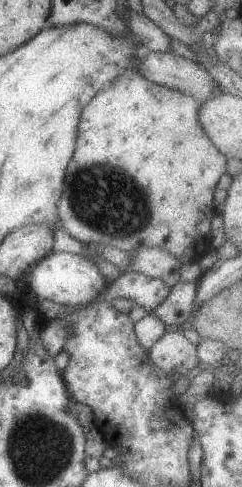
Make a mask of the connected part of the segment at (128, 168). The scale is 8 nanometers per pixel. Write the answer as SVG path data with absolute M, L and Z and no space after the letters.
M125 72L119 78L113 79L106 84L106 89L99 91L81 109L80 121L78 122L78 139L76 139L76 151L68 162L64 174L62 193L57 201L57 214L66 230L66 233L82 244L102 243L111 245L122 251L134 251L138 246L161 247L171 253L183 264L196 262L201 255L208 252L214 245L211 235L211 219L216 214L212 208L212 194L218 178L225 173L226 158L218 151L212 142L206 137L197 120L197 109L202 101L191 95L156 85L138 72Z

